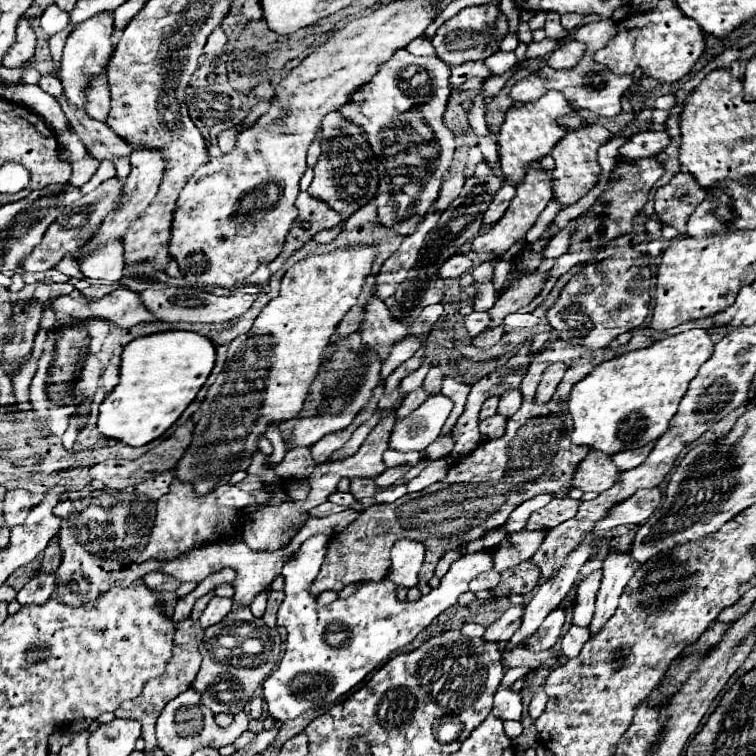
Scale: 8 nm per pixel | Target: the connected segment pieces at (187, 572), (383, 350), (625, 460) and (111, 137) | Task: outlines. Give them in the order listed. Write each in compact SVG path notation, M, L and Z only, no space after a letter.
M215 542L215 544L205 544L201 548L193 548L191 552L181 554L179 558L165 560L161 562L159 570L173 576L177 582L201 582L212 573L216 566L233 568L237 572L237 580L233 584L235 586L233 608L237 608L237 606L249 606L255 594L269 588L271 580L281 572L281 566L285 560L289 560L289 556L283 550L267 554L267 552L249 550L243 542Z
M377 296L365 306L365 320L359 330L363 344L377 350L381 360L389 354L389 348L409 332L403 322L391 318L389 308Z
M647 444L647 446L643 446L643 448L631 450L631 452L617 452L617 454L613 456L613 464L615 464L619 470L627 470L627 468L631 468L631 466L637 466L637 464L641 464L641 462L647 458L647 454L651 452L651 448L653 448L653 444Z
M63 96L59 98L59 104L65 110L71 128L77 132L93 158L115 160L127 158L131 154L131 148L125 144L125 140L119 138L111 128L107 128L105 122L93 120L87 112L75 112L75 108L67 108L67 100L63 100Z

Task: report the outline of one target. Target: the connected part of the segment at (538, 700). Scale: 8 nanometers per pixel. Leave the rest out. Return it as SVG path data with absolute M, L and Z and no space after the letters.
M544 691L537 692L534 694L532 701L529 704L529 715L531 720L534 722L543 712L548 700L548 696Z

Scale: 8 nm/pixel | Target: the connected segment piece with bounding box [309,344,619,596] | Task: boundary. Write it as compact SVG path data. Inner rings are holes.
M569 344L565 392L555 392L555 396L543 406L537 406L533 402L533 396L549 362L531 362L529 372L525 374L519 388L521 394L527 396L527 400L523 400L519 412L509 418L509 432L505 432L497 440L485 440L471 454L461 456L455 466L451 466L451 476L445 476L445 480L431 484L421 492L405 494L393 504L373 504L371 508L363 510L355 522L351 522L347 528L331 538L321 572L311 582L309 592L317 596L323 590L339 592L343 586L363 580L383 580L391 566L389 550L399 538L411 538L425 544L427 554L419 570L419 580L429 582L433 578L437 560L447 550L459 550L465 542L483 536L491 528L503 526L509 514L521 502L537 494L565 492L577 464L589 452L587 446L575 446L569 440L571 418L567 416L567 396L571 392L571 384L575 384L575 380L581 380L581 376L587 376L591 368L595 368L603 360L613 358L615 354L619 354L619 346L587 350L585 346ZM455 474L481 474L481 478L479 482L475 478L461 482L453 480Z

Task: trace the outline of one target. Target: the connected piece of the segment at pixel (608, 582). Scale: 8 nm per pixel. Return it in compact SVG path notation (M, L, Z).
M613 550L607 554L607 558L603 560L603 580L601 580L601 588L597 592L595 616L589 624L591 634L595 634L599 630L599 626L603 626L609 620L609 616L613 616L613 612L619 604L621 592L637 568L639 568L639 564L633 560L629 550L625 550L625 552Z

